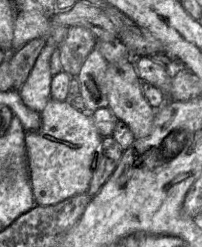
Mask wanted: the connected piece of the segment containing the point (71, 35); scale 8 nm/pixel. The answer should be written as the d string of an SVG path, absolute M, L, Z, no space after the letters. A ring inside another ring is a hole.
M69 27L65 39L59 45L62 70L72 78L77 77L98 39L84 27Z

